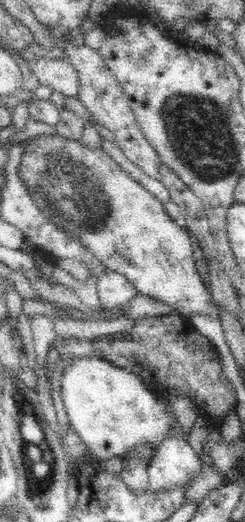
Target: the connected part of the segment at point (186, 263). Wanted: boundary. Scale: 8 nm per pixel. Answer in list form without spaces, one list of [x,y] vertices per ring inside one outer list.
[[[40,134],[35,137],[31,137],[21,143],[24,147],[27,147],[27,154],[20,159],[20,171],[23,173],[23,179],[27,181],[27,188],[33,196],[42,200],[48,206],[48,219],[51,219],[53,223],[57,223],[59,228],[64,228],[65,232],[71,232],[72,235],[78,237],[81,244],[85,245],[88,251],[93,252],[93,256],[97,256],[97,260],[101,261],[105,267],[109,267],[109,270],[123,275],[129,283],[137,289],[137,292],[145,297],[153,297],[162,303],[167,303],[177,309],[178,315],[187,319],[191,319],[193,315],[201,315],[207,317],[217,317],[217,305],[215,300],[212,299],[212,294],[209,289],[203,284],[203,281],[195,269],[195,258],[193,257],[193,245],[191,245],[191,237],[186,228],[182,228],[177,225],[171,216],[167,214],[163,202],[158,198],[155,198],[143,185],[134,181],[127,173],[103,150],[103,148],[89,148],[85,146],[82,141],[68,140],[65,137],[61,137],[59,134]]]

